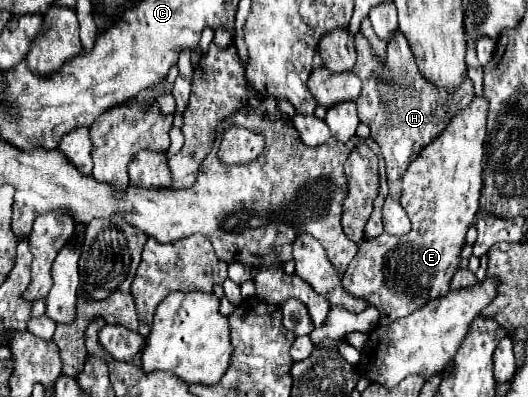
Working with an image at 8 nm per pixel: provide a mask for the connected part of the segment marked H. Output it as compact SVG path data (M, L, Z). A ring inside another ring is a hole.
M357 33L355 35L355 51L357 51L357 63L353 67L353 73L365 81L363 91L357 105L357 115L361 123L367 123L371 127L371 137L381 147L381 153L385 157L387 167L387 183L389 183L389 197L383 205L383 225L385 231L391 235L405 235L411 227L407 213L403 211L399 203L401 195L401 177L409 163L419 155L419 151L431 143L431 139L437 139L451 121L451 117L467 107L471 103L473 95L473 83L471 79L463 79L461 87L453 93L435 87L429 83L417 69L417 63L413 59L413 53L407 45L407 39L401 33L395 33L393 39L387 43L387 55L381 61L381 57L371 49L369 41Z

